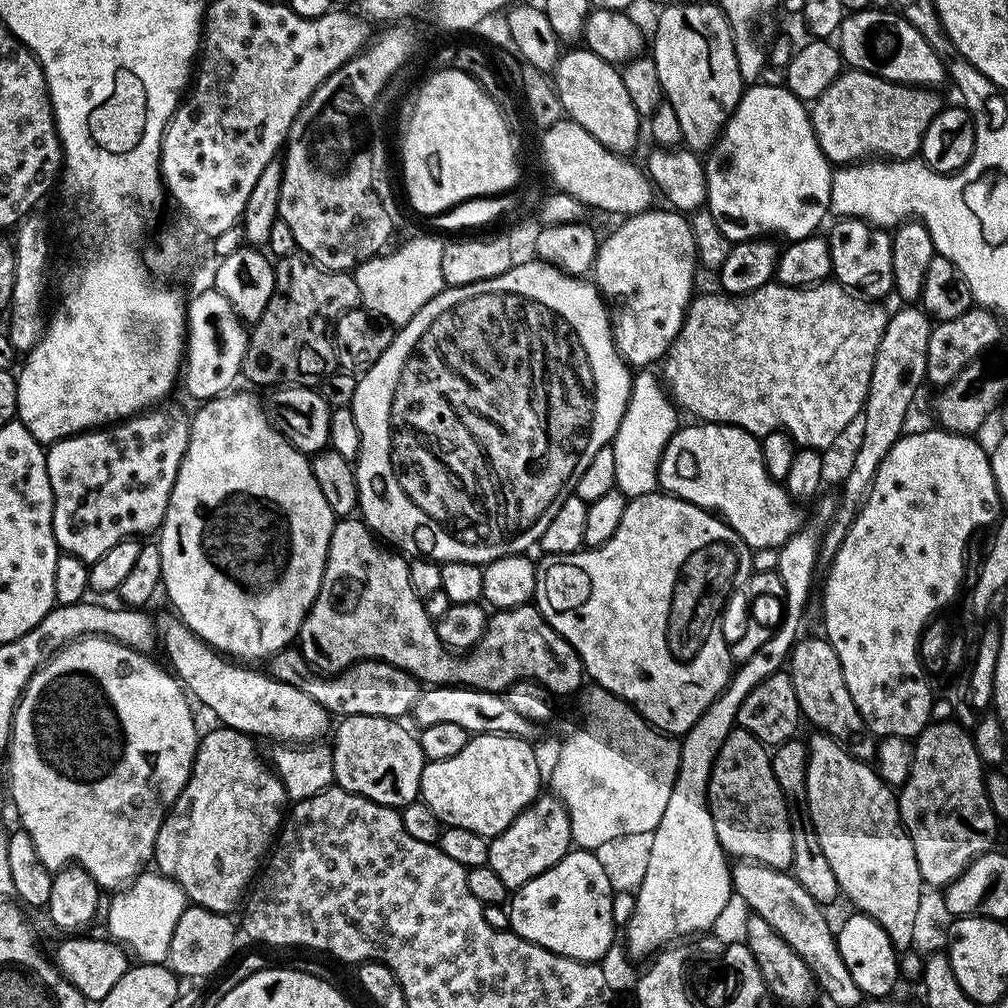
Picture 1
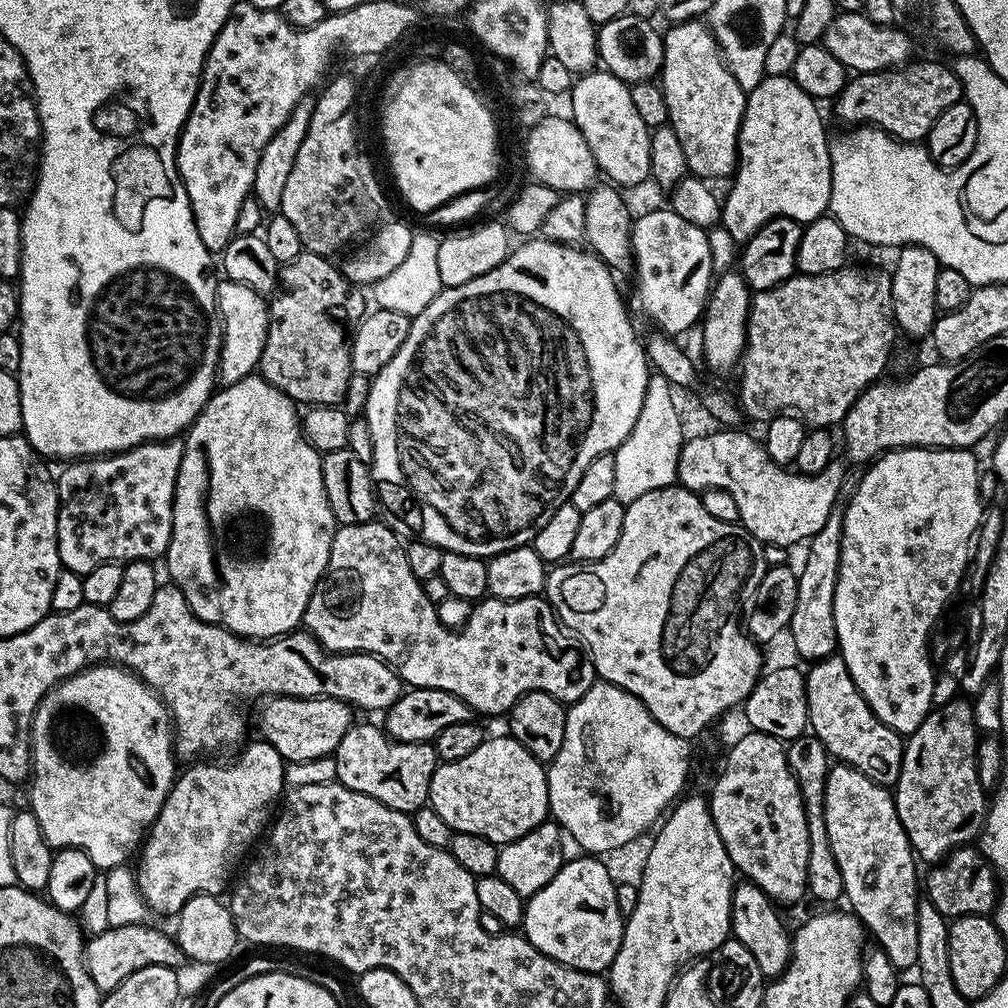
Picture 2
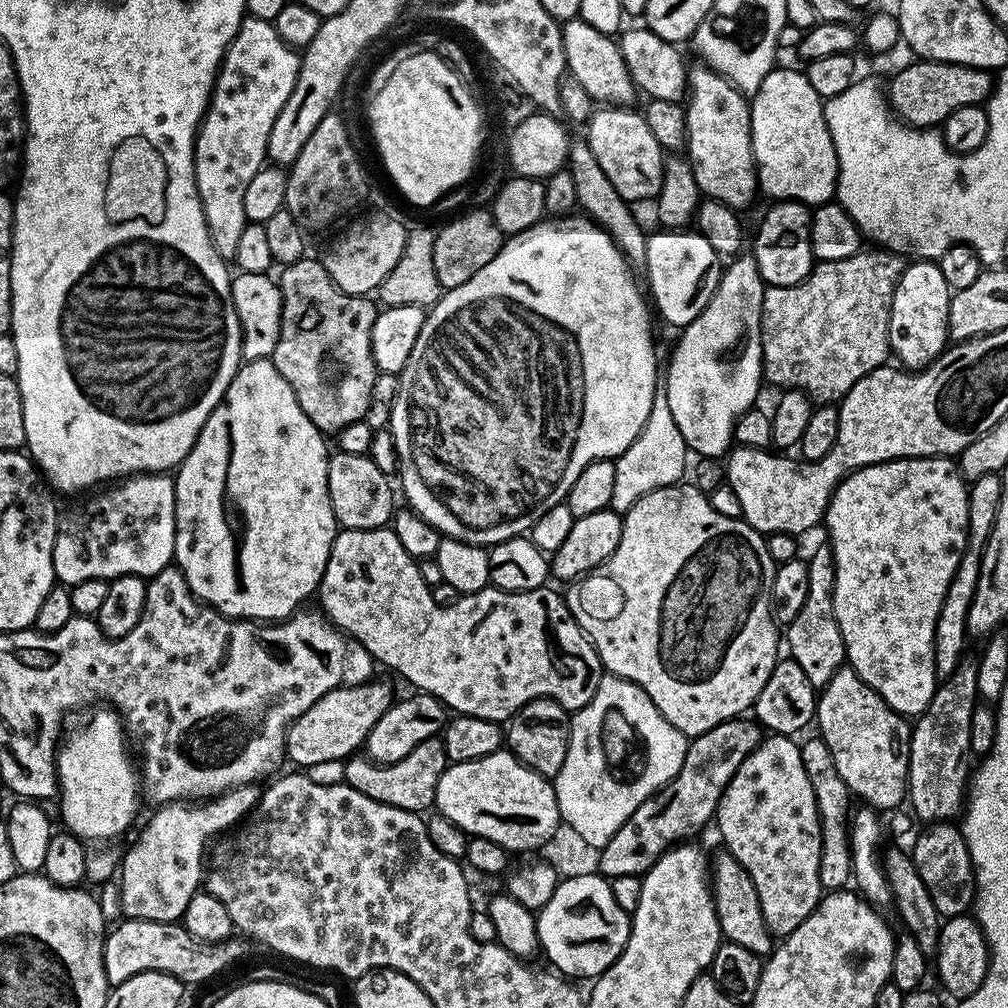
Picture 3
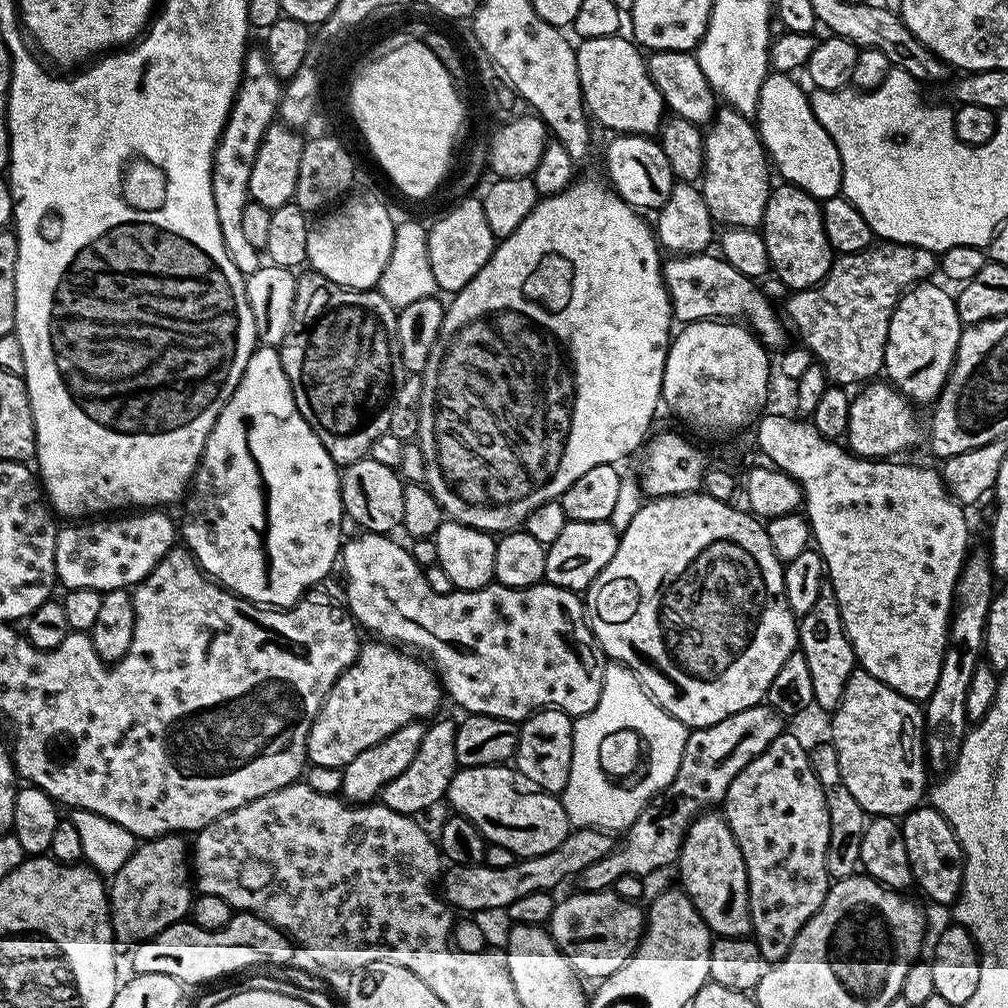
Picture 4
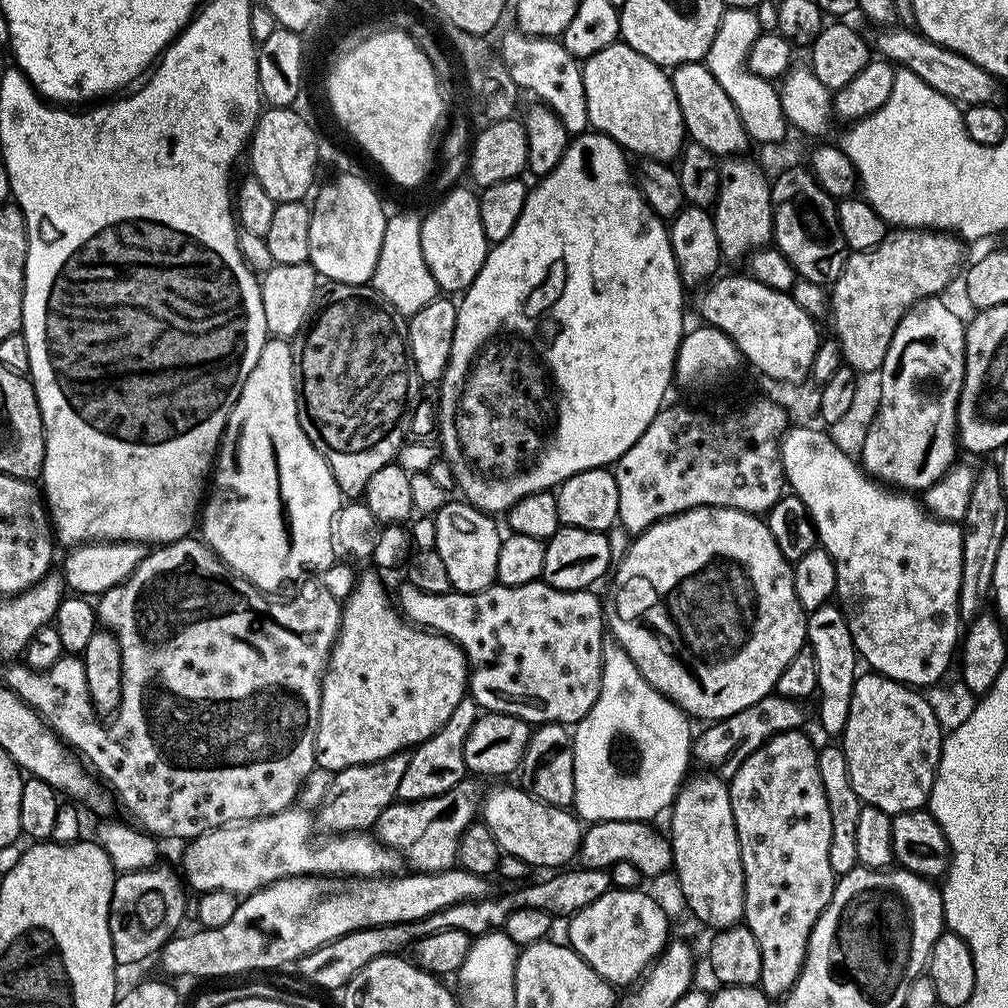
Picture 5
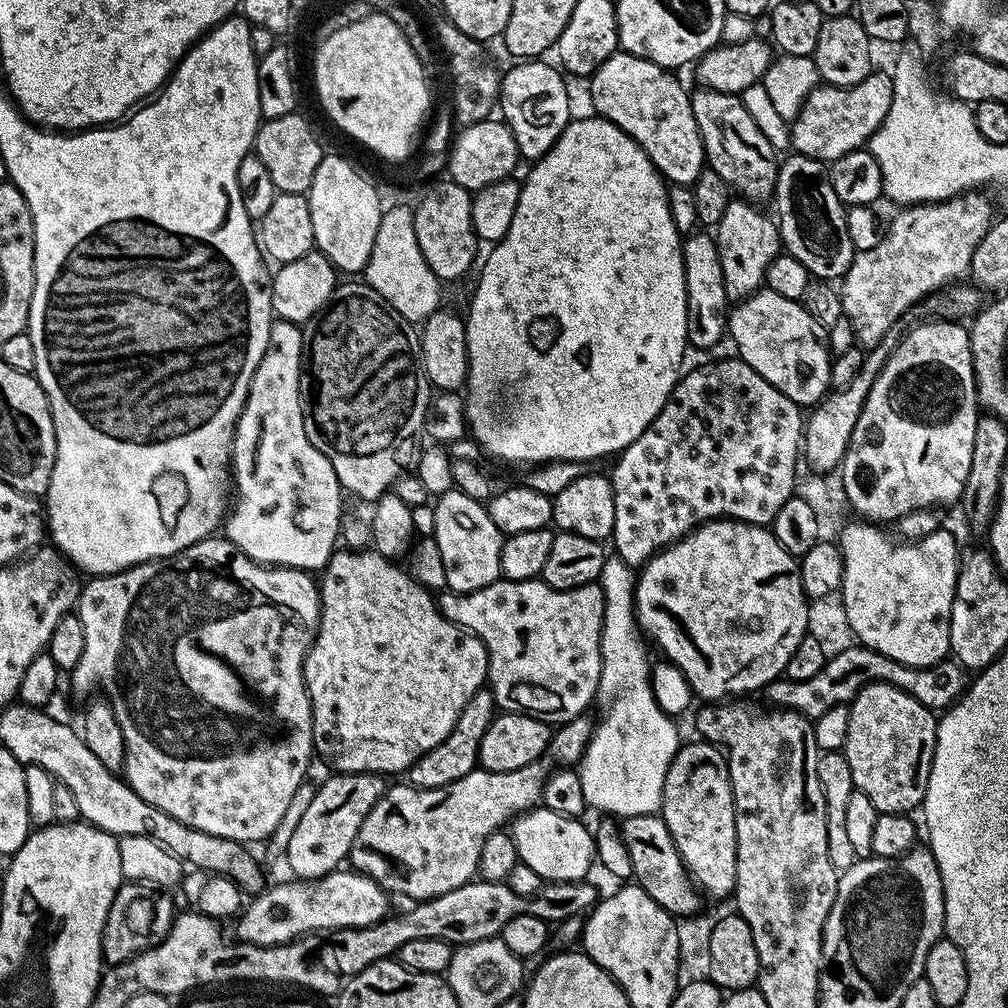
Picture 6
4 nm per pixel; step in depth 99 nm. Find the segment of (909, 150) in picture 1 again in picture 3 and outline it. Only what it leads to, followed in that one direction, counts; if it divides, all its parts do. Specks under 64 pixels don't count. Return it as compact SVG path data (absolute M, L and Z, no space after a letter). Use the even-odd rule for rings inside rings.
M917 59L917 64L908 64L892 81L886 84L886 100L891 111L905 124L914 128L935 129L943 125L944 120L958 110L958 106L983 105L992 95L994 76L986 69L976 69L974 66L951 64L950 62Z

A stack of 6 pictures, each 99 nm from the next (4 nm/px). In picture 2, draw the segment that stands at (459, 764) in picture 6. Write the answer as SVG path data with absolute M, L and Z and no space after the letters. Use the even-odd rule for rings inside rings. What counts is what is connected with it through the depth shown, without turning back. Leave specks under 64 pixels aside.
M353 723L342 734L334 753L336 780L350 790L358 790L399 812L413 813L428 804L430 782L438 767L435 747L428 742L401 744L391 739L383 727Z

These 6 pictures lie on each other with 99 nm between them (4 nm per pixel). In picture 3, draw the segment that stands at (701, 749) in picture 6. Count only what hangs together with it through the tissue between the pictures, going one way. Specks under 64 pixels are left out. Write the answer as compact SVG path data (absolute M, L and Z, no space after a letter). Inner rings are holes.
M720 850L710 860L710 887L716 902L716 917L720 923L720 935L729 944L746 946L754 955L767 957L774 948L774 937L762 918L762 902L758 902L758 890L744 867L727 850Z

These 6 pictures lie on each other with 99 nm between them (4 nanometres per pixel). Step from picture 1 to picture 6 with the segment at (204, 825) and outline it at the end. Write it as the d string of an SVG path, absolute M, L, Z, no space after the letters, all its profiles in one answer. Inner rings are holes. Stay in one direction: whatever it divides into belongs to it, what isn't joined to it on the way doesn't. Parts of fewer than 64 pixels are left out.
M125 882L121 884L114 902L110 906L110 914L106 914L106 926L102 934L102 954L105 965L121 964L134 958L147 948L153 948L170 930L174 919L172 900L167 891L150 884Z

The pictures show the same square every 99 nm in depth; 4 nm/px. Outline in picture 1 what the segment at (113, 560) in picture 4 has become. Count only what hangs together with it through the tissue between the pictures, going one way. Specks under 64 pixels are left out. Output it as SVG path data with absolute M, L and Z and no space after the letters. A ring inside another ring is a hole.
M168 402L163 406L153 406L138 416L129 416L126 420L102 428L94 428L90 432L79 432L77 436L67 436L47 445L46 455L48 461L46 462L46 470L50 474L50 486L52 487L52 525L54 526L56 546L61 553L78 558L83 564L91 566L98 558L102 558L102 554L106 554L106 550L110 550L110 546L118 546L118 542L123 540L147 537L144 536L147 532L155 533L163 524L164 515L170 502L170 494L174 490L174 482L178 478L178 470L182 458L186 454L186 446L192 429L189 413L184 413L178 405L172 403Z

